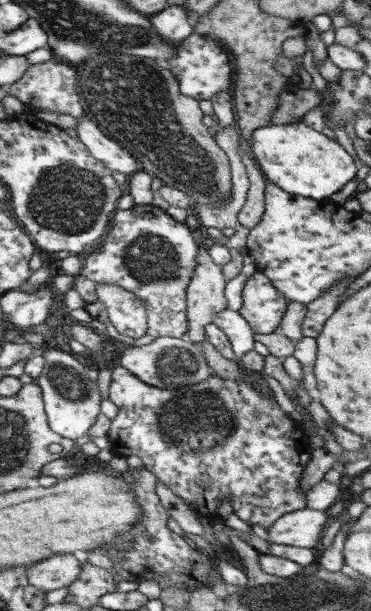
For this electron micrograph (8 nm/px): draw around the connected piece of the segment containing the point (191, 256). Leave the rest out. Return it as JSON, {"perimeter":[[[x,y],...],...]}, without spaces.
{"perimeter":[[[135,205],[131,209],[118,209],[114,212],[113,223],[110,224],[109,233],[105,236],[100,249],[88,255],[84,268],[74,277],[73,287],[87,303],[99,303],[98,285],[110,283],[120,285],[127,291],[136,293],[145,303],[148,311],[147,336],[134,339],[120,332],[110,321],[110,317],[101,317],[101,321],[109,327],[109,335],[123,341],[123,344],[131,346],[145,346],[154,343],[160,338],[186,338],[189,334],[188,321],[188,287],[192,282],[197,267],[197,254],[201,247],[195,243],[195,237],[191,233],[192,228],[185,223],[175,221],[166,210],[159,209],[155,205]]]}

